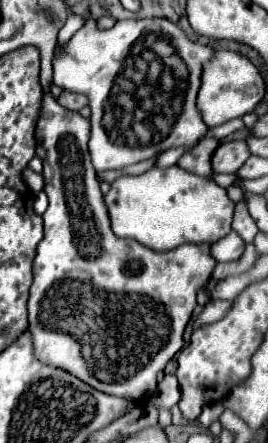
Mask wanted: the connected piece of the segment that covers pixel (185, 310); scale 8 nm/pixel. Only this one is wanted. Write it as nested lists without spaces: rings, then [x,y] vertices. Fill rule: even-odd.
[[[49,93],[43,95],[43,111],[37,119],[37,139],[39,139],[39,153],[37,155],[43,157],[43,161],[51,165],[53,177],[45,185],[45,193],[49,197],[49,207],[43,213],[45,237],[41,239],[41,243],[37,247],[37,257],[33,261],[33,285],[31,285],[31,295],[29,295],[29,331],[33,333],[33,339],[35,339],[35,353],[45,363],[51,363],[51,365],[63,367],[65,371],[71,371],[75,377],[83,379],[85,383],[89,383],[91,387],[95,387],[103,393],[133,399],[133,401],[145,401],[149,395],[155,393],[157,375],[165,369],[165,365],[173,359],[173,355],[177,351],[181,351],[185,327],[187,327],[187,323],[191,319],[191,313],[197,305],[197,291],[209,283],[217,261],[211,255],[211,243],[187,243],[187,245],[179,245],[177,249],[157,253],[157,251],[145,247],[143,243],[139,243],[135,239],[117,237],[111,231],[111,219],[109,219],[107,205],[105,205],[105,199],[103,199],[103,193],[101,193],[101,187],[99,187],[99,181],[97,181],[97,171],[91,165],[91,157],[89,157],[89,151],[87,151],[89,135],[91,135],[91,121],[89,119],[81,117],[79,113],[67,111]]]

